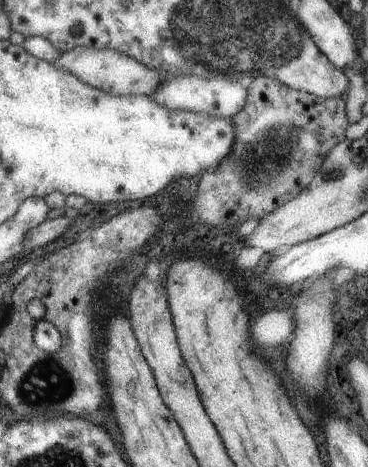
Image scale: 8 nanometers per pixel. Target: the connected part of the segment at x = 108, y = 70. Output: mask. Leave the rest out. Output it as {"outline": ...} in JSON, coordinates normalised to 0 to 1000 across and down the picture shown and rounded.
{"outline":[[[223,99],[196,103],[190,109],[168,111],[158,126],[147,126],[147,143],[190,152],[201,165],[228,173],[234,182],[299,199],[299,203],[413,203],[429,191],[429,178],[457,167],[451,156],[429,156],[424,148],[332,118],[304,105],[250,105]]]}

